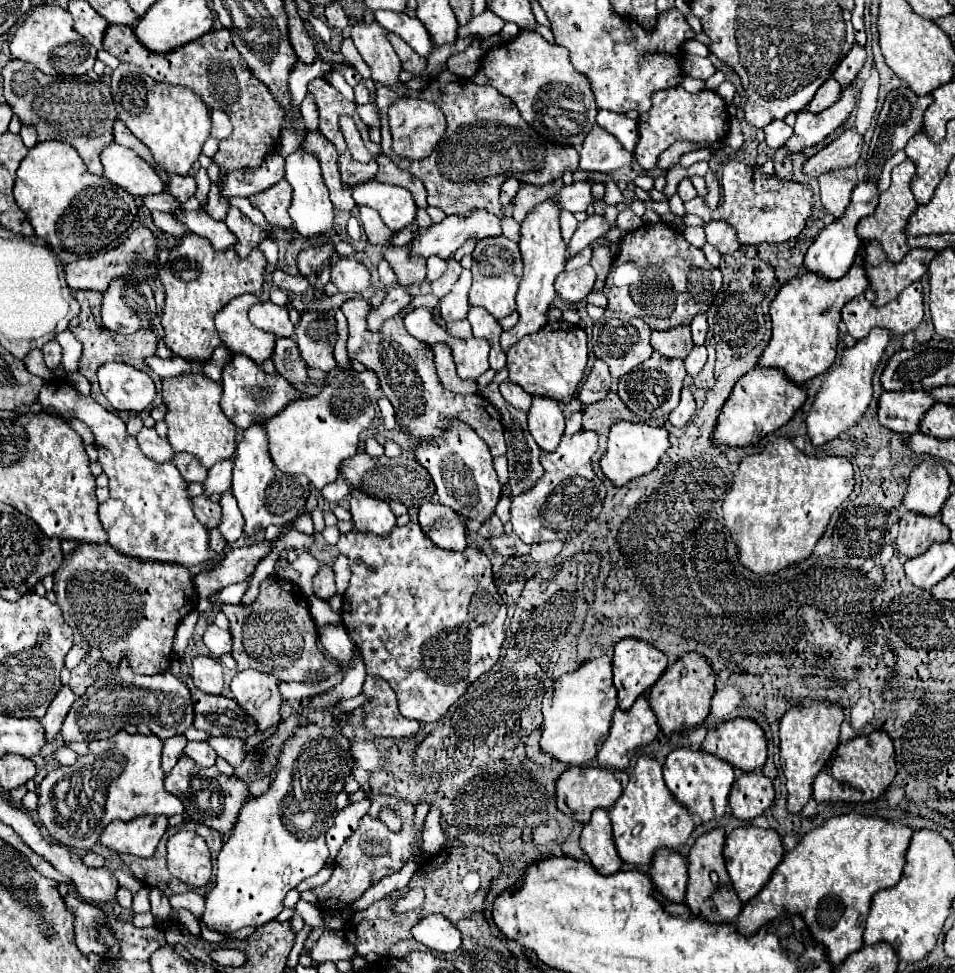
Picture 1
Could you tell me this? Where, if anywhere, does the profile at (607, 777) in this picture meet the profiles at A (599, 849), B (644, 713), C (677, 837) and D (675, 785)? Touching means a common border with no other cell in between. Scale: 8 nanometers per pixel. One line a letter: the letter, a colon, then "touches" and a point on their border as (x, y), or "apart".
A: touches (596, 809)
B: touches (608, 767)
C: touches (616, 799)
D: apart

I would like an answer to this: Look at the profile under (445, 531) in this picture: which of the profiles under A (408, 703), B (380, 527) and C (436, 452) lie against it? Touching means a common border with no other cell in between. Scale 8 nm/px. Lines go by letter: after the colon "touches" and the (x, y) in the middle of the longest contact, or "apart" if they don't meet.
A: touches (438, 545)
B: apart
C: touches (454, 510)

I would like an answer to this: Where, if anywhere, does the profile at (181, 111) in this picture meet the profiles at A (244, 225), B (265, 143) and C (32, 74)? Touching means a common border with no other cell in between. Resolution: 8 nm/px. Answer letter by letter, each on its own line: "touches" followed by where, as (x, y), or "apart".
A: apart
B: touches (167, 82)
C: touches (113, 102)

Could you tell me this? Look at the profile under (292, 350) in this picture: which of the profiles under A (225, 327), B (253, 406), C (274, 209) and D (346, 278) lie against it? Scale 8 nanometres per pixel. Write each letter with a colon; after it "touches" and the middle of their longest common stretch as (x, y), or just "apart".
A: touches (273, 347)
B: touches (285, 378)
C: apart
D: apart

